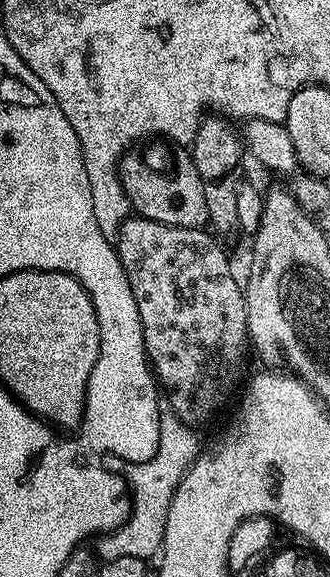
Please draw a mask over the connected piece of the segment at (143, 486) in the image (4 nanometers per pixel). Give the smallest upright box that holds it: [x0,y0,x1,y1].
[96,407,199,561]

